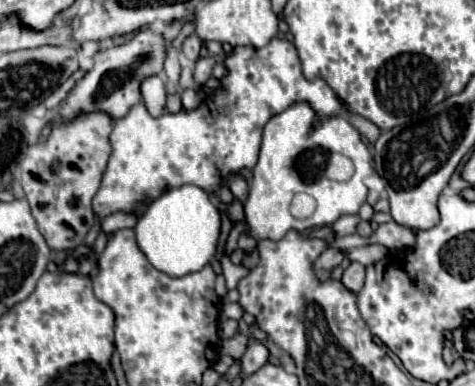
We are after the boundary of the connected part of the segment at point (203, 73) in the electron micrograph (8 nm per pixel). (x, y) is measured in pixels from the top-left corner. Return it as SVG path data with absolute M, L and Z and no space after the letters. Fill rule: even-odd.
M198 58L198 62L196 62L196 68L194 68L194 80L196 80L196 84L198 86L204 86L206 84L206 80L212 76L212 68L214 68L214 64L216 64L218 60L216 58Z

